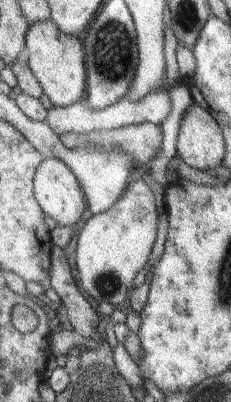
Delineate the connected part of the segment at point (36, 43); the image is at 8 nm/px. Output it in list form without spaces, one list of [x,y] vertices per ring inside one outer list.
[[[42,20],[31,24],[27,33],[28,52],[26,58],[38,79],[42,82],[47,95],[56,106],[71,106],[82,101],[87,93],[87,59],[82,39],[64,33],[58,24]]]

